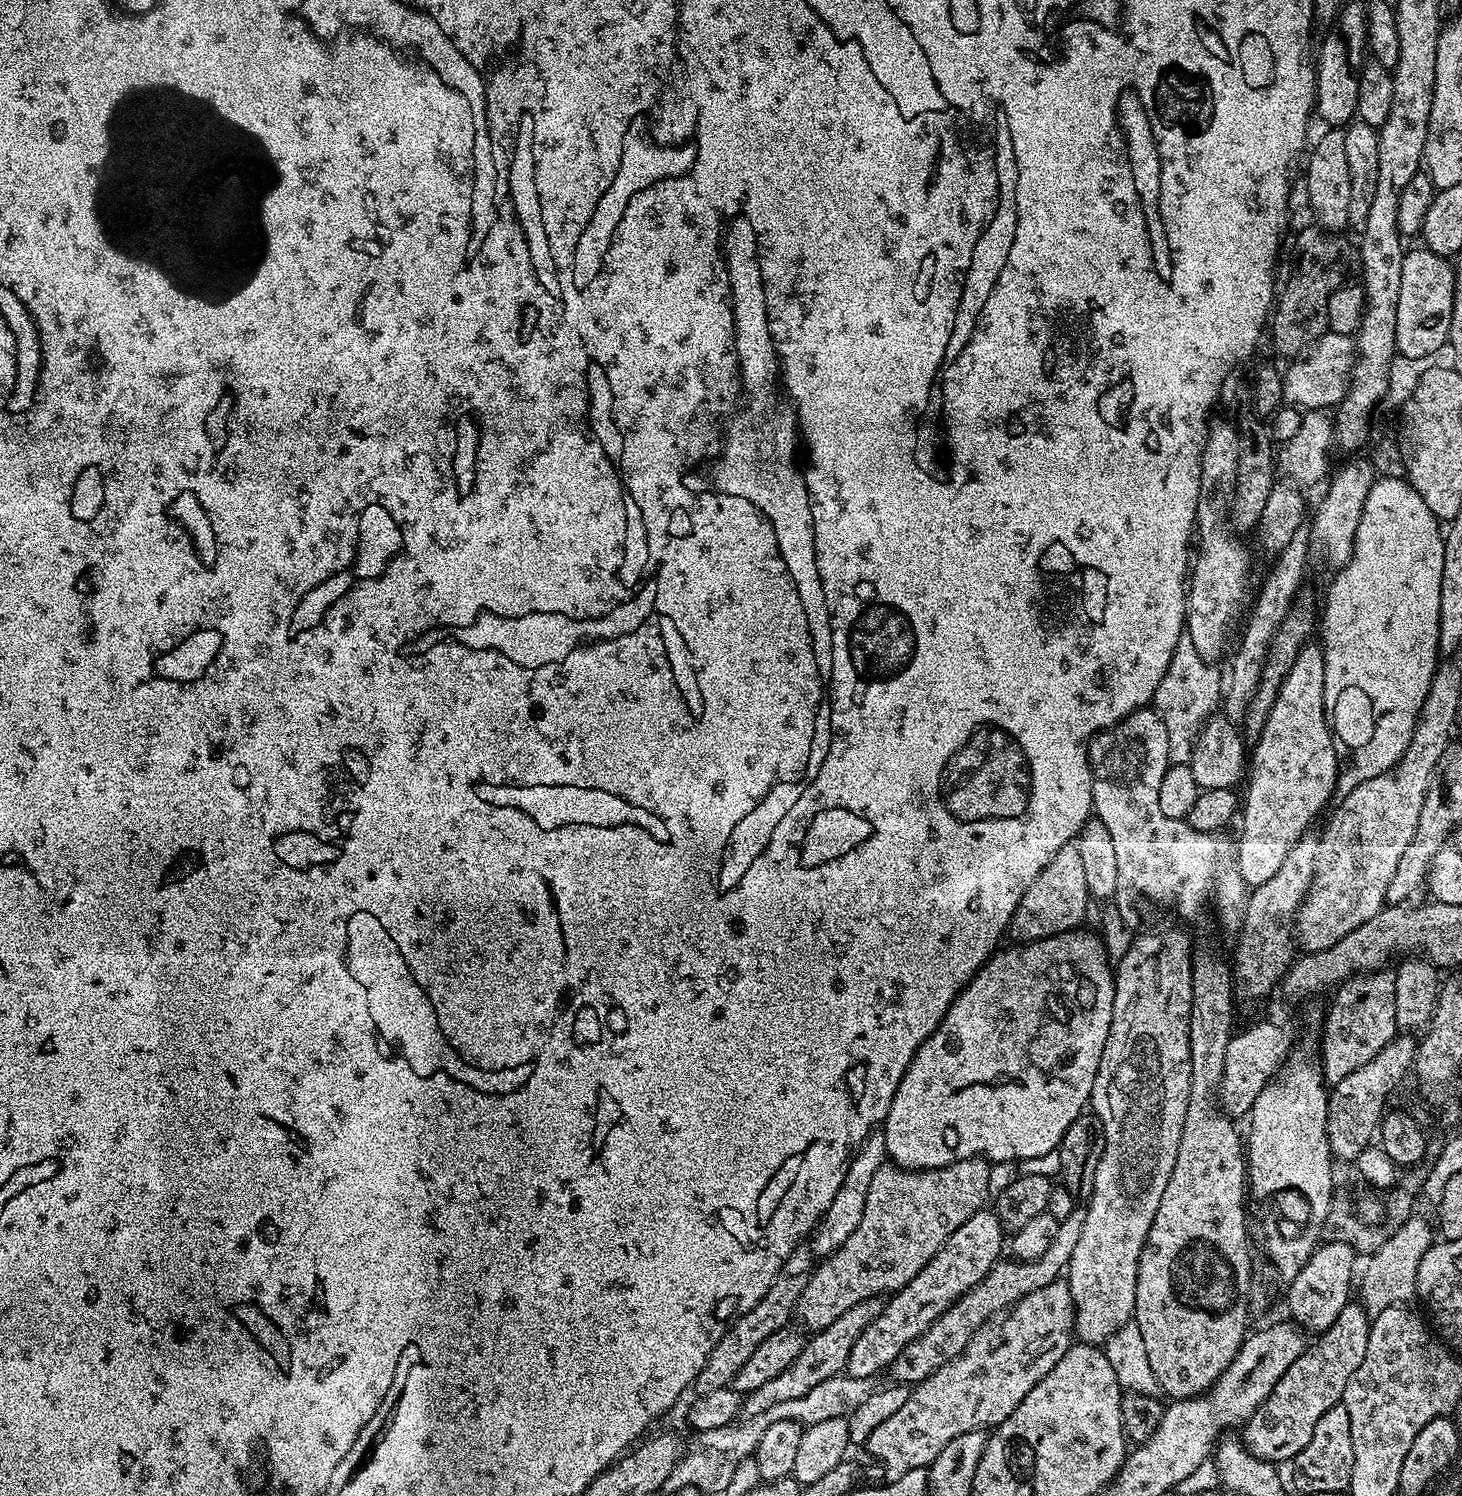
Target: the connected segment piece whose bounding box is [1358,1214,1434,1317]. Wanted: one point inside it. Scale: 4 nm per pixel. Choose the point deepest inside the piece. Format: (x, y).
(1389, 1280)

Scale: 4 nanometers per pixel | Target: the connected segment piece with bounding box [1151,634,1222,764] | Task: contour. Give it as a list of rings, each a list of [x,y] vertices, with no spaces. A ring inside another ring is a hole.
[[[1187,634],[1180,637],[1178,646],[1174,646],[1174,658],[1158,682],[1158,690],[1153,694],[1151,703],[1166,726],[1168,758],[1172,764],[1188,764],[1192,751],[1205,720],[1213,715],[1222,704],[1222,672],[1198,654],[1194,642]]]

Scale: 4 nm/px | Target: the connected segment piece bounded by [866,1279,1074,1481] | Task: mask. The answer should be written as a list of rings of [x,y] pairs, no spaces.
[[[1063,1279],[1023,1296],[999,1322],[982,1325],[958,1358],[915,1385],[905,1404],[870,1434],[866,1451],[880,1463],[883,1479],[897,1480],[910,1470],[928,1468],[942,1454],[946,1442],[958,1434],[975,1428],[988,1430],[1010,1418],[1018,1402],[1066,1354],[1068,1332],[1070,1336],[1073,1328],[1072,1294]]]

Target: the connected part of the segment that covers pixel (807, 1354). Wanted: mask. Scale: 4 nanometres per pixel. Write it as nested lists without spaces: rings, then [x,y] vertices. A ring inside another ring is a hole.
[[[881,1297],[866,1298],[866,1302],[858,1302],[858,1306],[846,1310],[846,1314],[838,1318],[838,1322],[830,1322],[826,1330],[809,1335],[805,1339],[802,1354],[798,1354],[798,1358],[794,1358],[794,1362],[790,1362],[790,1366],[782,1370],[782,1374],[778,1374],[778,1378],[770,1378],[770,1382],[763,1383],[762,1386],[758,1386],[758,1390],[749,1392],[743,1397],[743,1415],[749,1418],[766,1414],[770,1406],[778,1406],[778,1402],[790,1402],[790,1398],[802,1398],[804,1394],[810,1393],[818,1382],[843,1373],[847,1369],[854,1342],[858,1342],[862,1330],[866,1330],[866,1326],[870,1326],[870,1322],[874,1322],[874,1318],[882,1314],[884,1306],[885,1301]]]

